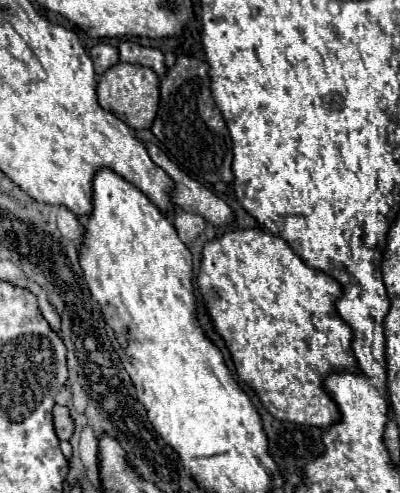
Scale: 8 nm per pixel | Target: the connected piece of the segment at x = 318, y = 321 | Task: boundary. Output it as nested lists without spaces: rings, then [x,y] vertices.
[[[264,229],[228,231],[208,241],[202,253],[196,283],[214,331],[224,339],[232,355],[238,379],[244,381],[258,395],[264,409],[280,421],[314,427],[330,427],[336,423],[338,407],[322,389],[322,379],[330,371],[356,371],[356,361],[350,351],[352,329],[334,309],[334,301],[342,293],[340,283],[320,269],[308,267],[282,237],[270,235]]]

